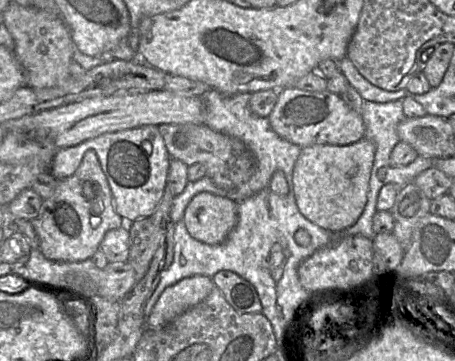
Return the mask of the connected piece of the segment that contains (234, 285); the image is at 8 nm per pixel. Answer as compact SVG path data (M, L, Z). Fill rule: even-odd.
M219 271L211 279L237 313L262 313L258 293L249 281L232 271Z

